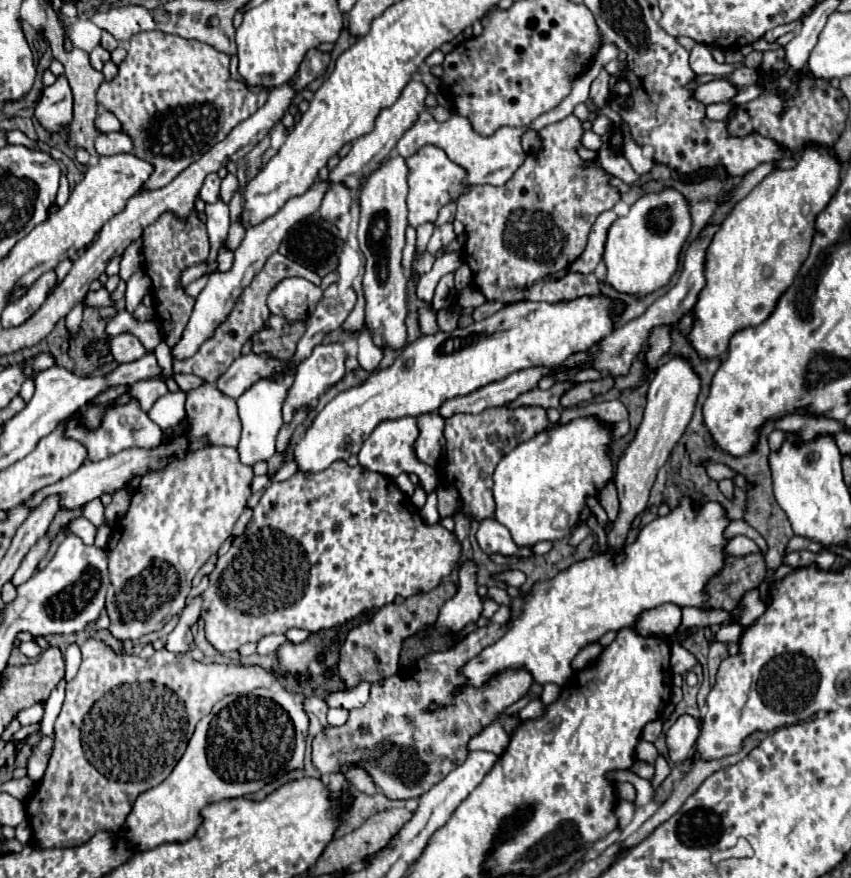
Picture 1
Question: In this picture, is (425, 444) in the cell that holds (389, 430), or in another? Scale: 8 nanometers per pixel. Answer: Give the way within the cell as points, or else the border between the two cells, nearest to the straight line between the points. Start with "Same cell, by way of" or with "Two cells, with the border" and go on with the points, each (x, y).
Two cells, with the border (417, 418), (417, 426), (419, 433), (418, 438), (416, 439), (416, 442), (413, 446), (415, 454), (423, 464), (436, 467)

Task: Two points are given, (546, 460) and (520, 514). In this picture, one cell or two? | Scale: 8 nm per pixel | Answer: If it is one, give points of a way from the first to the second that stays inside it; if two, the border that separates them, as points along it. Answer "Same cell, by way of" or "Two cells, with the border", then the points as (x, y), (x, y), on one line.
Same cell, by way of (528, 488)

